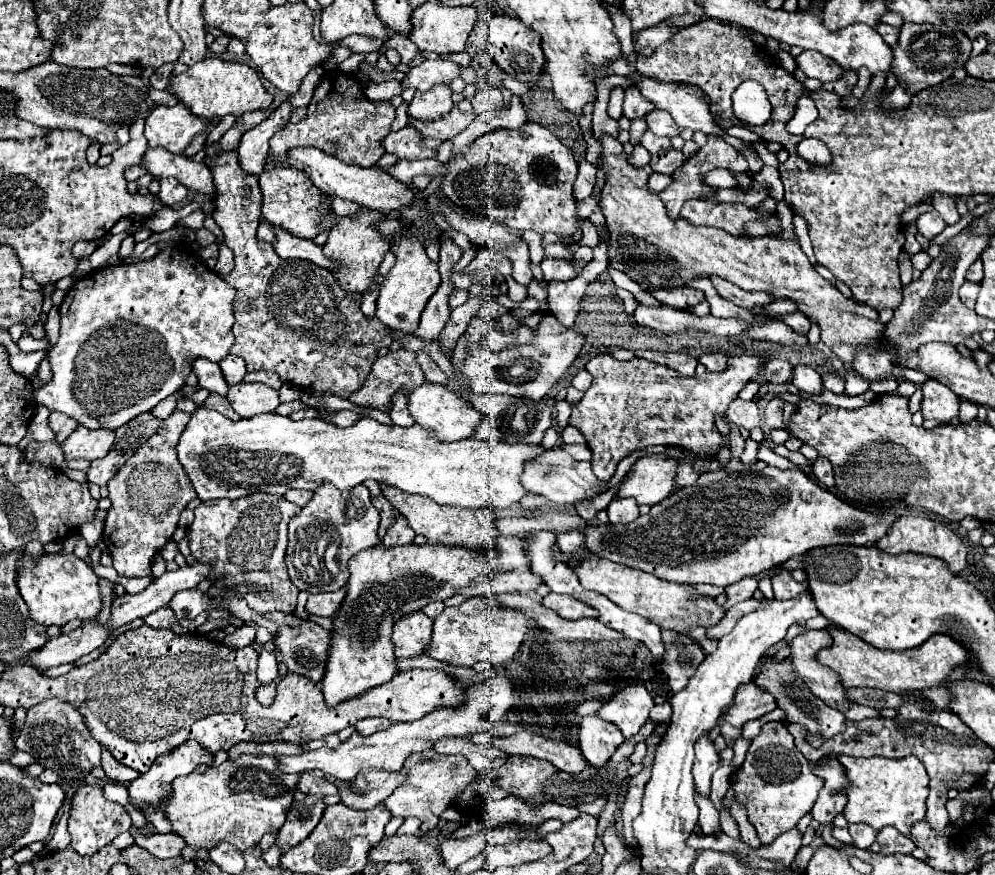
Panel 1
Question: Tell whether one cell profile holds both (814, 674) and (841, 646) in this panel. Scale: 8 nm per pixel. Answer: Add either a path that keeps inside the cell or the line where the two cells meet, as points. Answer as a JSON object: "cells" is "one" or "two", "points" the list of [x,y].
{"cells":"two","points":[[828,632],[831,637],[831,645],[820,649],[816,653],[815,660],[817,660],[817,664],[831,669],[831,672],[834,672],[838,678]]}

